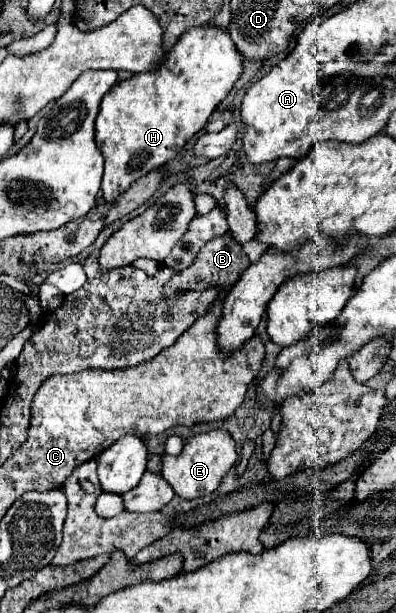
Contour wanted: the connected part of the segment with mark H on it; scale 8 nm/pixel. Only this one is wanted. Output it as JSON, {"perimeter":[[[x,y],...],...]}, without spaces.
{"perimeter":[[[207,24],[203,28],[189,28],[155,70],[117,82],[103,96],[95,120],[95,142],[105,158],[103,198],[113,202],[135,180],[171,162],[203,130],[241,72],[243,58],[237,54],[227,28]]]}

